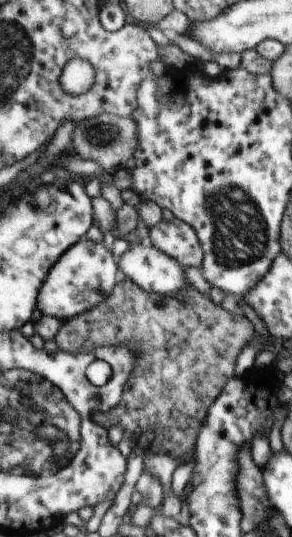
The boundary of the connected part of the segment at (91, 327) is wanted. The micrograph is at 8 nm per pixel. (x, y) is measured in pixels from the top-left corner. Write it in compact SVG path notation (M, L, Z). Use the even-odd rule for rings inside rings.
M131 279L125 281L116 282L114 289L111 291L109 296L105 297L104 301L101 301L97 306L94 306L91 310L85 311L83 314L74 316L69 320L62 322L59 332L54 336L54 340L59 350L66 353L83 353L89 349L98 349L100 346L113 347L115 345L128 345L128 348L133 353L138 353L134 358L134 365L130 372L130 378L123 385L122 399L119 401L117 406L110 408L108 412L99 412L95 416L95 420L106 429L109 429L111 425L119 425L123 428L123 437L127 440L131 440L131 446L133 448L142 448L146 454L171 454L175 458L183 456L185 463L189 462L191 456L193 456L196 438L198 430L207 416L208 408L213 404L213 401L221 394L223 388L227 384L227 381L233 377L234 367L237 355L241 352L241 349L253 338L253 335L257 334L254 331L253 323L251 323L246 316L237 314L237 312L227 311L223 307L214 304L209 295L204 295L193 285L187 283L178 293L170 295L157 294L156 292L147 292L143 290L139 285L136 285ZM173 422L185 422L187 426L179 426L179 428L173 428Z

